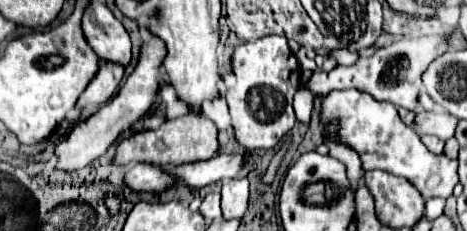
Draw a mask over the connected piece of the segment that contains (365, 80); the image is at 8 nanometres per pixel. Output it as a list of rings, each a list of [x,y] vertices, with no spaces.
[[[422,36],[414,40],[398,40],[390,46],[382,46],[374,50],[370,56],[362,56],[352,66],[338,66],[332,72],[318,70],[312,74],[308,88],[314,94],[326,96],[330,90],[346,90],[346,88],[358,88],[370,96],[374,96],[380,102],[392,102],[396,106],[408,108],[416,112],[418,106],[418,94],[422,86],[422,72],[430,66],[432,60],[436,60],[442,52],[448,52],[448,36]]]

